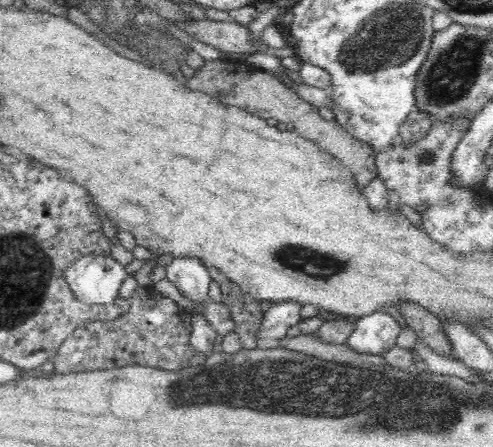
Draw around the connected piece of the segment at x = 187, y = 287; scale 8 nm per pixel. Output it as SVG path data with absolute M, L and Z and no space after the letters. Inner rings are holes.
M174 256L166 266L165 278L170 279L190 300L206 301L208 284L213 279L209 268L194 256Z

